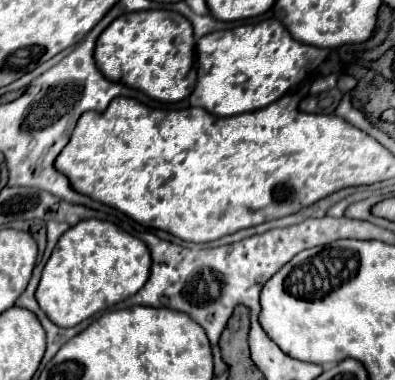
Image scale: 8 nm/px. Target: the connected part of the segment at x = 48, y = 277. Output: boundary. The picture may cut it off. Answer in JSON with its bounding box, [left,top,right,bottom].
[35,218,151,328]

